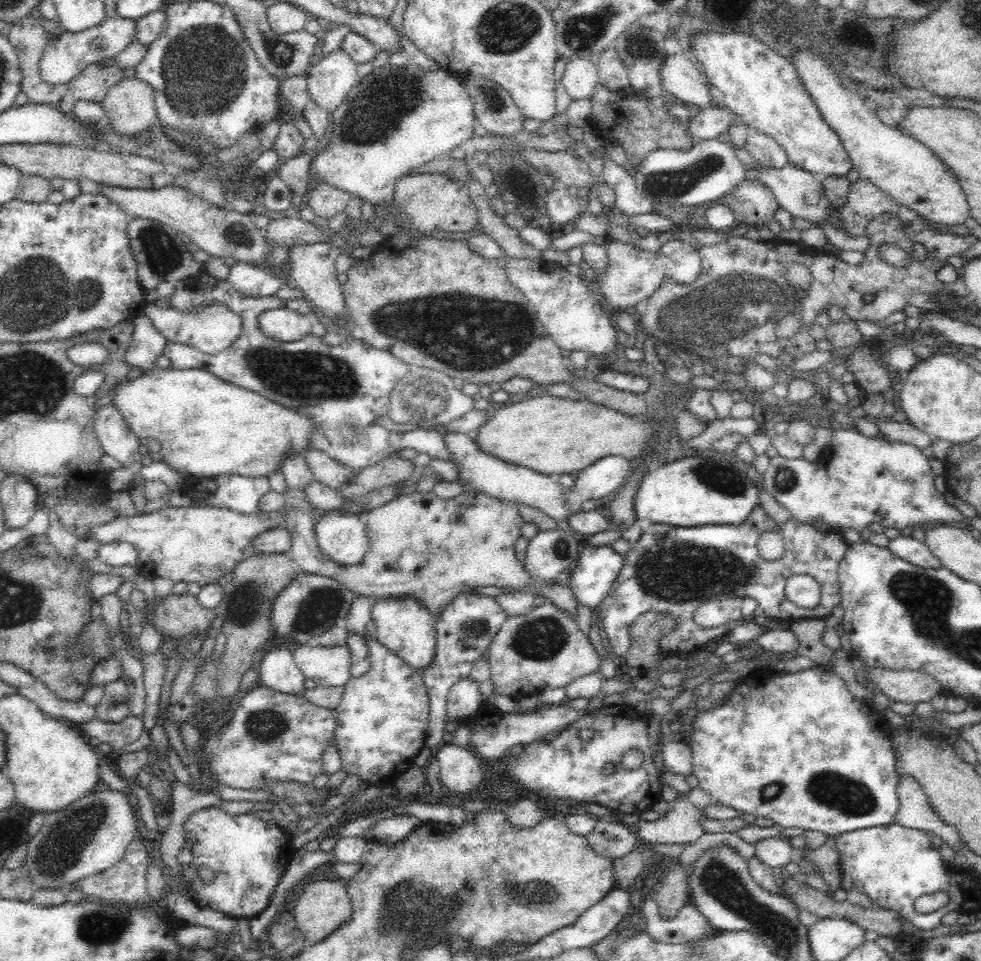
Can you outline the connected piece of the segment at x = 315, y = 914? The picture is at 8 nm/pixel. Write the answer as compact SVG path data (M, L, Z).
M340 879L318 880L306 886L295 900L291 915L296 921L297 929L306 937L309 944L326 938L339 924L348 920L352 904L346 887Z

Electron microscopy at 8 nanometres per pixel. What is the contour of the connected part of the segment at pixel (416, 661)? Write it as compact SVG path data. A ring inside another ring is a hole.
M382 598L374 603L370 619L376 625L379 644L400 656L411 668L420 672L428 668L436 652L435 617L424 603L414 598Z

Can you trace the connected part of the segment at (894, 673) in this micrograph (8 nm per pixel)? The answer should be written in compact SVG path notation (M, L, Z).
M871 668L865 680L868 678L879 684L880 692L886 694L892 703L930 702L942 692L942 685L936 678L922 670Z

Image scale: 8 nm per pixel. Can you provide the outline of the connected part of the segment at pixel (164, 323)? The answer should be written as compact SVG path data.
M152 302L145 303L143 313L150 317L154 328L165 336L168 343L191 346L202 354L218 354L240 334L241 318L218 302L206 302L192 311L179 311L174 307L160 309Z

